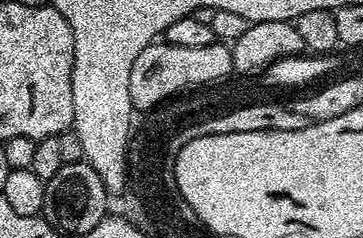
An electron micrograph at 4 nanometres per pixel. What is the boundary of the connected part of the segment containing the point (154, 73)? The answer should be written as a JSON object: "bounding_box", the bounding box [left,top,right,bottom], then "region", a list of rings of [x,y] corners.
{"bounding_box":[130,43,232,111],"region":[[[153,43],[143,49],[138,59],[134,59],[134,67],[130,67],[130,99],[133,106],[142,111],[144,106],[151,105],[157,97],[163,97],[177,86],[195,81],[207,81],[212,85],[232,72],[232,51],[227,44],[174,47],[167,43]]]}

